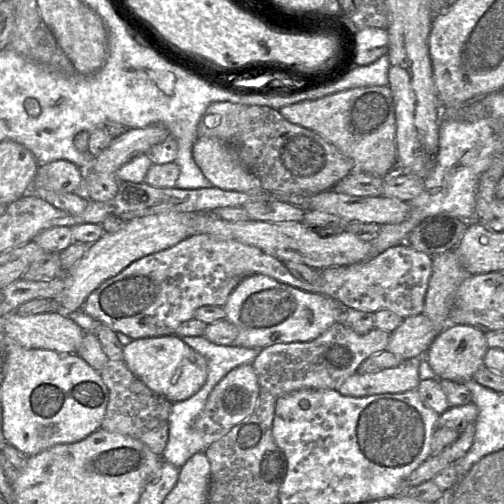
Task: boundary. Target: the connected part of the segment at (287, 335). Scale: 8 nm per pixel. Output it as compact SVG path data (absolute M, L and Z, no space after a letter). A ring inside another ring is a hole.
M262 274L244 278L229 295L223 309L225 319L239 330L234 346L244 348L312 341L340 322L347 310L324 294L306 292Z

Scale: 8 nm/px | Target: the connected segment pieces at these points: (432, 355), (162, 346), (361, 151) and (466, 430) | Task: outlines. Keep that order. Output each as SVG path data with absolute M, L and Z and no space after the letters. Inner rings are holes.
M448 325L429 346L425 360L439 380L464 382L473 379L475 372L484 364L488 349L484 333L468 325Z
M177 335L134 339L124 346L123 361L149 389L172 403L186 400L196 394L207 379L205 358Z
M388 86L359 87L280 108L289 122L320 134L353 160L356 170L384 177L396 167L396 118Z
M475 404L449 407L439 416L432 438L432 456L441 456L451 464L456 464L470 449L476 433L478 409Z

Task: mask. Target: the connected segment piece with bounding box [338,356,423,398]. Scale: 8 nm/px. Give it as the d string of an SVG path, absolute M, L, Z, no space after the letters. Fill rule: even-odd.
M420 356L402 361L398 366L374 373L356 372L338 388L341 395L366 397L387 393L402 393L417 389L419 382Z

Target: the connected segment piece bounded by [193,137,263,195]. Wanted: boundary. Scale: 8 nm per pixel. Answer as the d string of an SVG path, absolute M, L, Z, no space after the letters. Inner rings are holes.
M198 138L193 146L193 158L216 188L250 195L263 192L258 178L242 166L231 148L217 139Z

